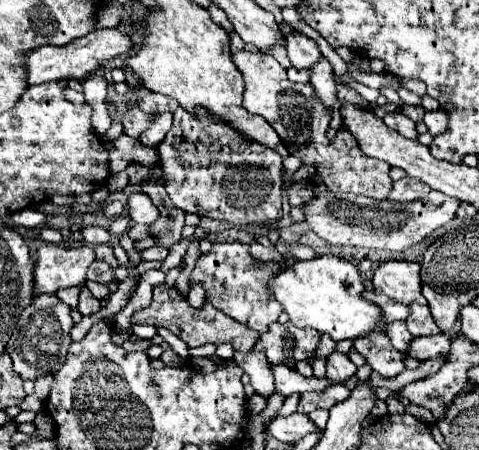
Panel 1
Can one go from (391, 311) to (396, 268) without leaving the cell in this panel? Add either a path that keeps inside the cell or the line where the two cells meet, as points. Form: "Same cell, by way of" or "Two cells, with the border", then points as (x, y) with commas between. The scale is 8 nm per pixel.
Two cells, with the border (374, 290), (376, 294), (383, 294), (384, 296), (390, 297), (393, 301), (403, 303), (403, 305), (408, 306)

